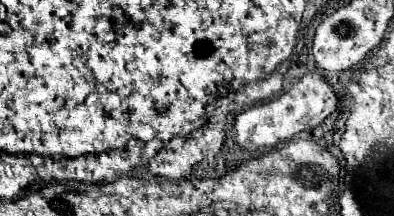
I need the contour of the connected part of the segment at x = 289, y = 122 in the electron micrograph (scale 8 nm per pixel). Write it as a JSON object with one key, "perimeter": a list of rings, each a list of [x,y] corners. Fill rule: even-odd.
{"perimeter":[[[306,74],[300,78],[286,94],[280,98],[248,108],[234,120],[234,132],[236,132],[236,144],[242,150],[258,150],[258,148],[274,148],[276,144],[290,140],[294,134],[316,128],[330,112],[334,112],[338,104],[336,94],[326,84],[326,80],[320,74]]]}

